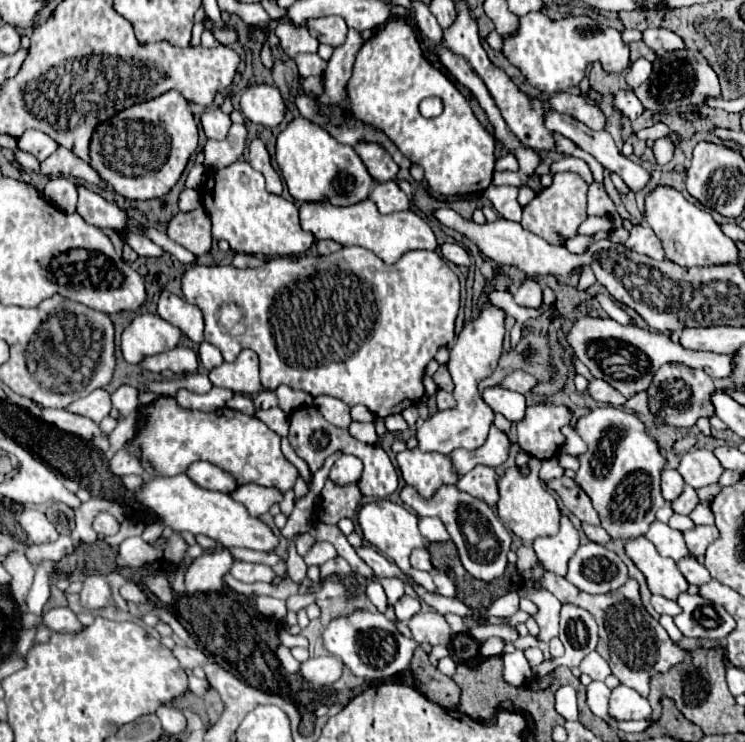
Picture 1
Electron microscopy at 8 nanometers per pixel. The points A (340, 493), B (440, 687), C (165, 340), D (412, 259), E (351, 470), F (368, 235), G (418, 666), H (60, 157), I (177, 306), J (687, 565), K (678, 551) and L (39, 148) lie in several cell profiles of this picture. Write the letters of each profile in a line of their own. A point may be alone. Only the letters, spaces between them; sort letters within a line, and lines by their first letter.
A
B G
C
D
E
F
H
I
J
K
L

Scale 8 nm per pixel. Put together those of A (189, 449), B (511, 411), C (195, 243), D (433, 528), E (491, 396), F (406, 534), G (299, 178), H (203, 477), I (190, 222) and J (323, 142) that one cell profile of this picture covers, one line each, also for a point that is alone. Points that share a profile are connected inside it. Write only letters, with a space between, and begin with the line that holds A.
A
B E
C I
D
F
G J
H

